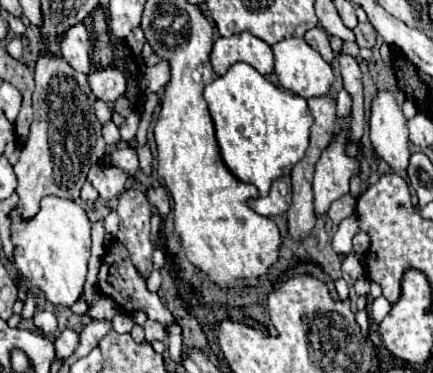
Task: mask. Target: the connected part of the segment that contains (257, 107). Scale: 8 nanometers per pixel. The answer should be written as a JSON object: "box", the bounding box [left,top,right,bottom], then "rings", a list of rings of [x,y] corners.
{"box":[204,62,312,196],"rings":[[[236,62],[224,76],[218,76],[204,88],[204,98],[226,168],[238,180],[254,184],[260,196],[268,194],[276,178],[290,176],[296,162],[304,158],[312,128],[312,114],[306,100],[274,86],[252,66]]]}

